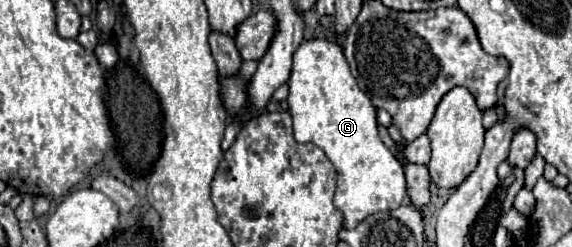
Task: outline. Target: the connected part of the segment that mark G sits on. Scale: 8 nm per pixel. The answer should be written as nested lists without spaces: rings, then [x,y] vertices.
[[[313,39],[305,41],[293,55],[293,71],[289,77],[289,113],[293,117],[293,135],[297,143],[315,143],[325,151],[333,167],[337,169],[337,191],[335,191],[335,205],[345,217],[345,227],[355,229],[365,217],[397,209],[403,205],[405,199],[405,175],[403,165],[397,157],[385,147],[377,131],[377,117],[375,107],[371,105],[369,97],[357,89],[353,75],[349,73],[349,65],[345,61],[343,49],[335,43]]]

